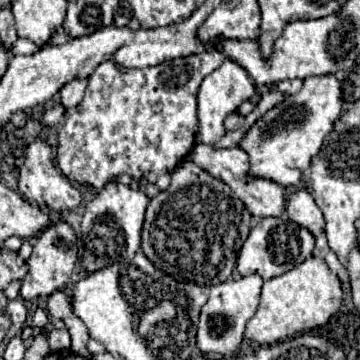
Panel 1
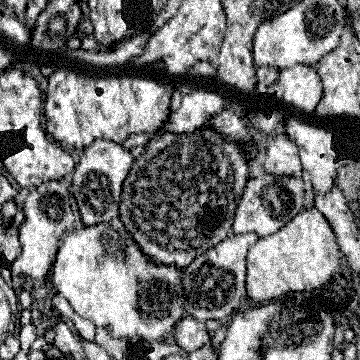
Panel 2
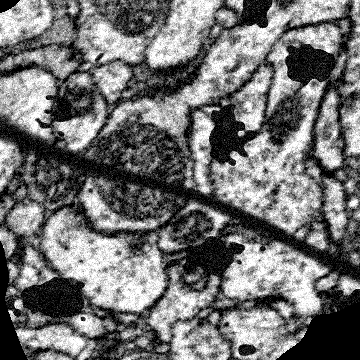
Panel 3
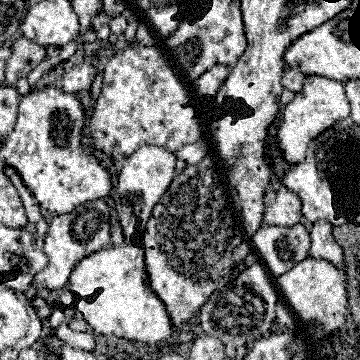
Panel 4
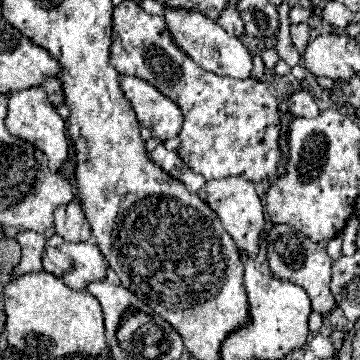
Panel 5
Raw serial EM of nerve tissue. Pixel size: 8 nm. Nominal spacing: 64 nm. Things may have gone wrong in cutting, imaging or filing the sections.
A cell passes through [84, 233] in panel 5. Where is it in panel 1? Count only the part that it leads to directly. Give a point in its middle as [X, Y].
[302, 210]

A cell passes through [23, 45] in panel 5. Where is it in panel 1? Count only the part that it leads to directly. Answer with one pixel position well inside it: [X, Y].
[307, 48]

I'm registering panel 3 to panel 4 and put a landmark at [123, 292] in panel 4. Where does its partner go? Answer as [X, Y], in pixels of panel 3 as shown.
[120, 268]

